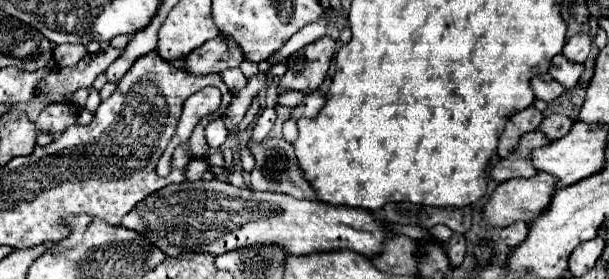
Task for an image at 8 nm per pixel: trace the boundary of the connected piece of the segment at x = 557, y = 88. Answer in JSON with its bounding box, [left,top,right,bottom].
[531,74,565,102]

